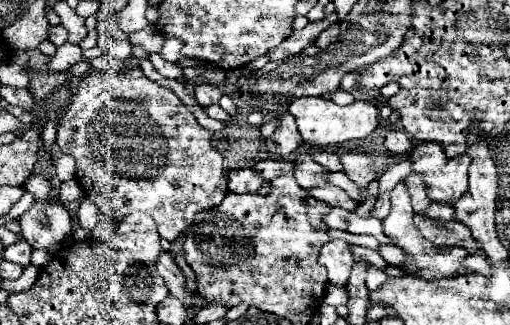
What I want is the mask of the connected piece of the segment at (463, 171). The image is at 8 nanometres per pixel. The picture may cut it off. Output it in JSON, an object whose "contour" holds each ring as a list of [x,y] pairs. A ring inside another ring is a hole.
{"contour":[[[417,145],[413,149],[413,169],[423,173],[423,181],[427,183],[429,199],[443,205],[455,205],[461,195],[469,189],[467,169],[471,165],[471,157],[445,157],[441,145]]]}

